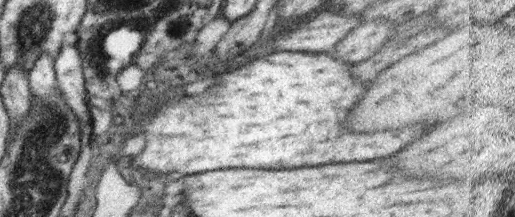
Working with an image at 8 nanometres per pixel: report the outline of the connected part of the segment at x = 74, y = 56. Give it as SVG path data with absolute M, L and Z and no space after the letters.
M77 43L62 44L54 57L54 69L57 77L58 89L63 93L64 103L72 109L78 119L80 133L86 122L82 120L82 113L86 113L86 101L89 95L84 87L84 74L82 74L82 59Z

